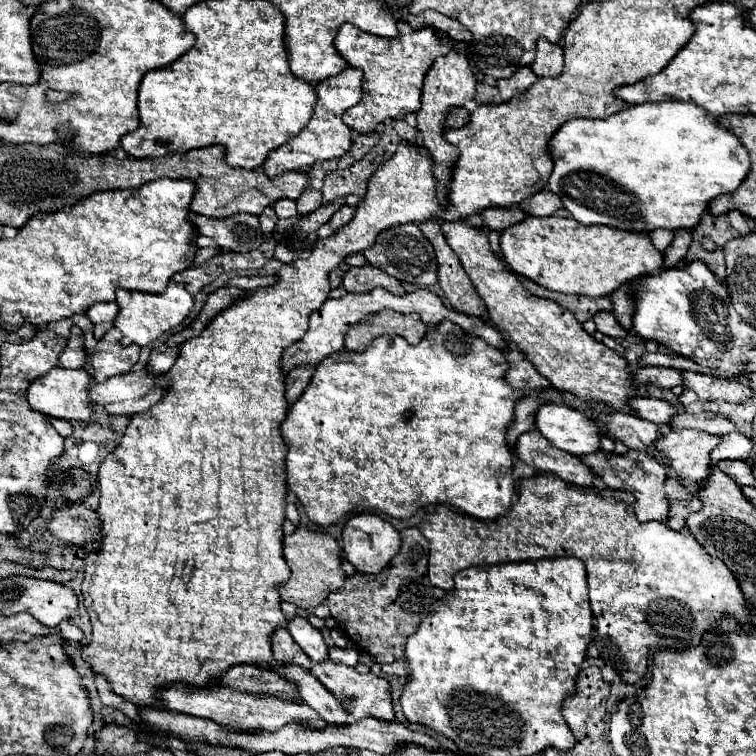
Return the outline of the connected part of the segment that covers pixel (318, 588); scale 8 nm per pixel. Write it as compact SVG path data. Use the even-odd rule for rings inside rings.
M298 526L294 534L284 536L284 558L292 570L288 582L280 588L280 598L296 604L298 608L312 610L318 604L326 602L330 592L342 590L346 574L342 570L342 550L334 536L312 532L304 526Z

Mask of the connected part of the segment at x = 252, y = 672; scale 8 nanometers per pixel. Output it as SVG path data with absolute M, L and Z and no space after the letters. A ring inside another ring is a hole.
M240 664L228 668L220 678L220 686L228 686L240 692L254 692L254 694L272 694L278 698L292 698L298 696L288 682L282 682L278 674L272 674L272 670L262 668L262 666L250 666L250 664Z

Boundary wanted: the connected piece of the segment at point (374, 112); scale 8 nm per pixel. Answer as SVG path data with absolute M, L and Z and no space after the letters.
M344 24L334 38L334 46L338 54L348 62L348 66L360 68L364 72L362 78L364 96L356 106L348 108L342 116L344 124L360 134L374 132L376 124L388 118L402 118L408 112L416 112L420 108L424 74L438 56L446 56L450 52L448 44L438 42L436 32L432 28L422 28L396 38L380 38L362 32L354 24Z

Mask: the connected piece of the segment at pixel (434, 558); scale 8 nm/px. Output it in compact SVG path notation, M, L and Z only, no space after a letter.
M536 474L532 478L518 480L516 502L504 516L500 516L500 520L474 520L458 510L438 504L424 516L420 530L430 540L430 582L444 590L452 590L454 574L470 566L562 556L582 560L588 572L590 604L596 618L594 644L600 658L616 670L622 682L628 684L642 682L648 670L650 654L656 650L682 652L696 646L708 628L718 626L718 616L732 616L742 626L752 624L754 610L750 608L736 576L728 570L728 566L720 558L710 556L688 532L676 532L664 522L640 522L632 514L632 494L628 492L574 486L554 474Z

